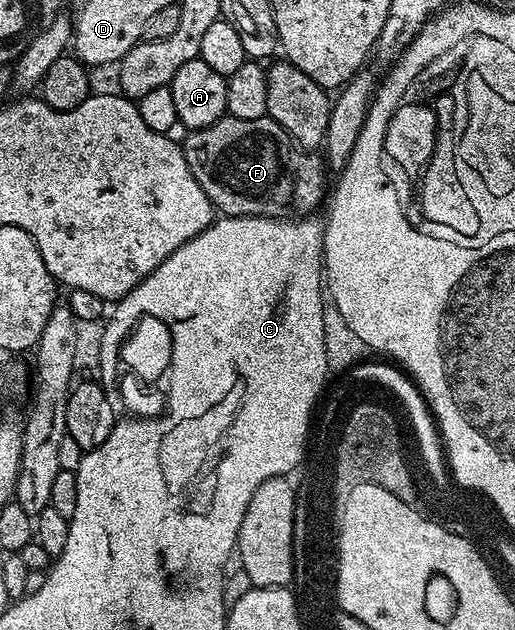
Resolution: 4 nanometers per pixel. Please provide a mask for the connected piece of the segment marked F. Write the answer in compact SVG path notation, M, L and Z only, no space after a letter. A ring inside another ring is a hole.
M227 114L214 124L209 124L207 128L195 128L187 131L185 135L186 141L183 139L180 147L184 154L184 158L188 162L188 170L192 170L192 178L196 178L200 190L204 190L204 194L222 216L276 216L279 218L302 218L307 214L313 213L310 211L321 202L322 195L324 195L325 192L327 195L328 184L326 188L326 172L328 173L328 168L324 163L323 157L315 154L313 151L298 147L298 145L294 143L294 139L292 139L275 120L271 120L267 115L249 120L248 118L236 118L235 116Z

